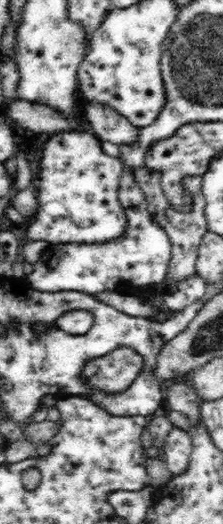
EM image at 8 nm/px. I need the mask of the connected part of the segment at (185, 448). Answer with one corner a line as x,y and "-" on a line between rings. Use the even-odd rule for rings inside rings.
172,428
162,446
162,459
172,474
182,474
190,464
192,441
190,435
180,428

